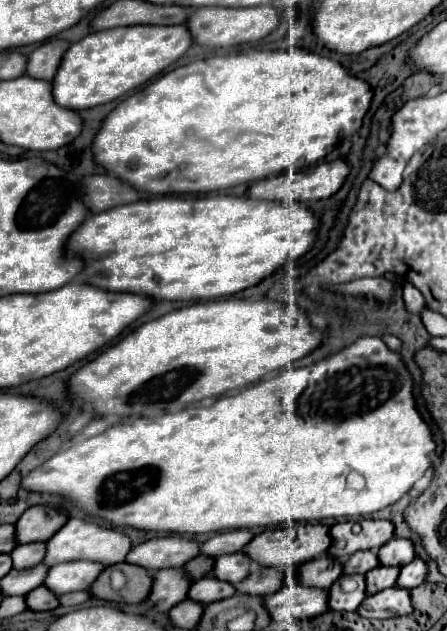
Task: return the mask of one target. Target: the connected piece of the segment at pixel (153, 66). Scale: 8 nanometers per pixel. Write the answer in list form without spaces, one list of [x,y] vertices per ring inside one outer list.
[[[138,24],[138,26],[120,26],[120,28],[92,32],[86,38],[82,38],[80,42],[74,42],[68,48],[68,54],[64,54],[64,62],[60,64],[60,70],[54,78],[54,100],[60,106],[72,108],[72,110],[86,110],[86,108],[92,108],[98,104],[112,102],[112,100],[124,96],[126,92],[142,86],[150,78],[158,76],[164,68],[174,64],[178,58],[182,58],[190,46],[192,46],[192,34],[184,24],[178,24],[178,26]]]

